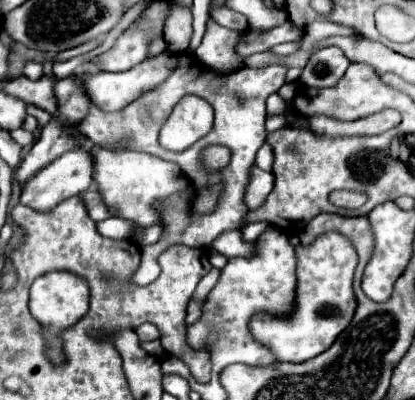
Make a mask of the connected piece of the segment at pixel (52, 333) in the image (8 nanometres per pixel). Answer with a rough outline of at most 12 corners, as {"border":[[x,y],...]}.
{"border":[[49,272],[31,286],[31,314],[45,326],[51,362],[57,334],[89,308],[89,284]]}

